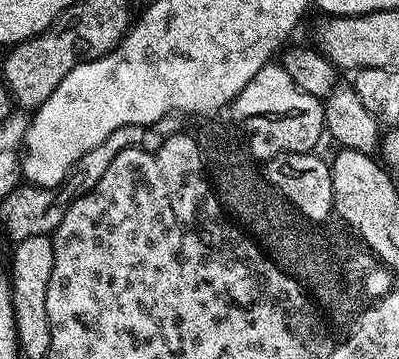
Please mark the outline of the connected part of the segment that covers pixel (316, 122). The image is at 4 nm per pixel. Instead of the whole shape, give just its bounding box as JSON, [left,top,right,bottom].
[229,64,325,160]

